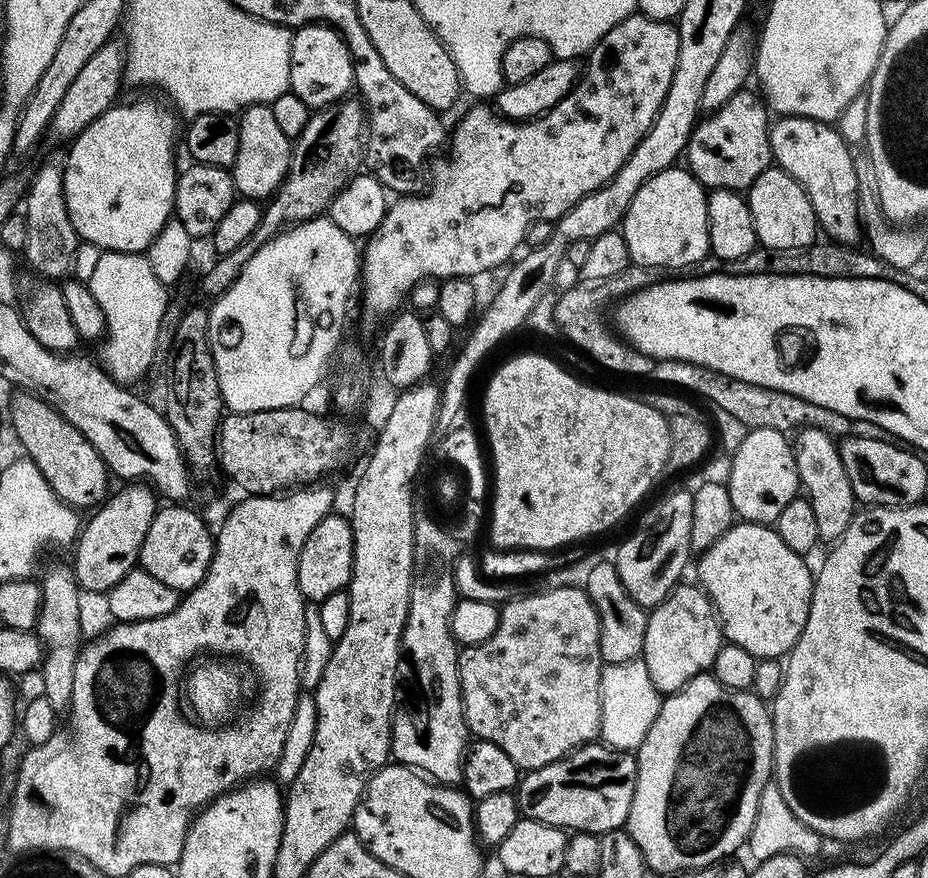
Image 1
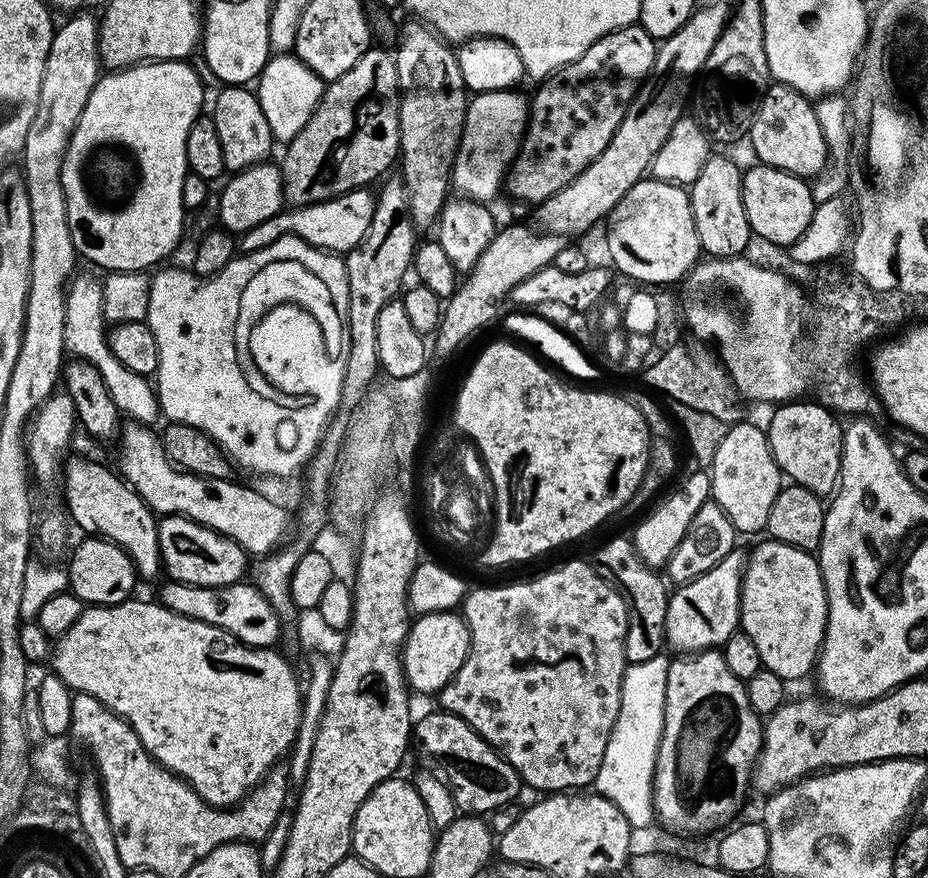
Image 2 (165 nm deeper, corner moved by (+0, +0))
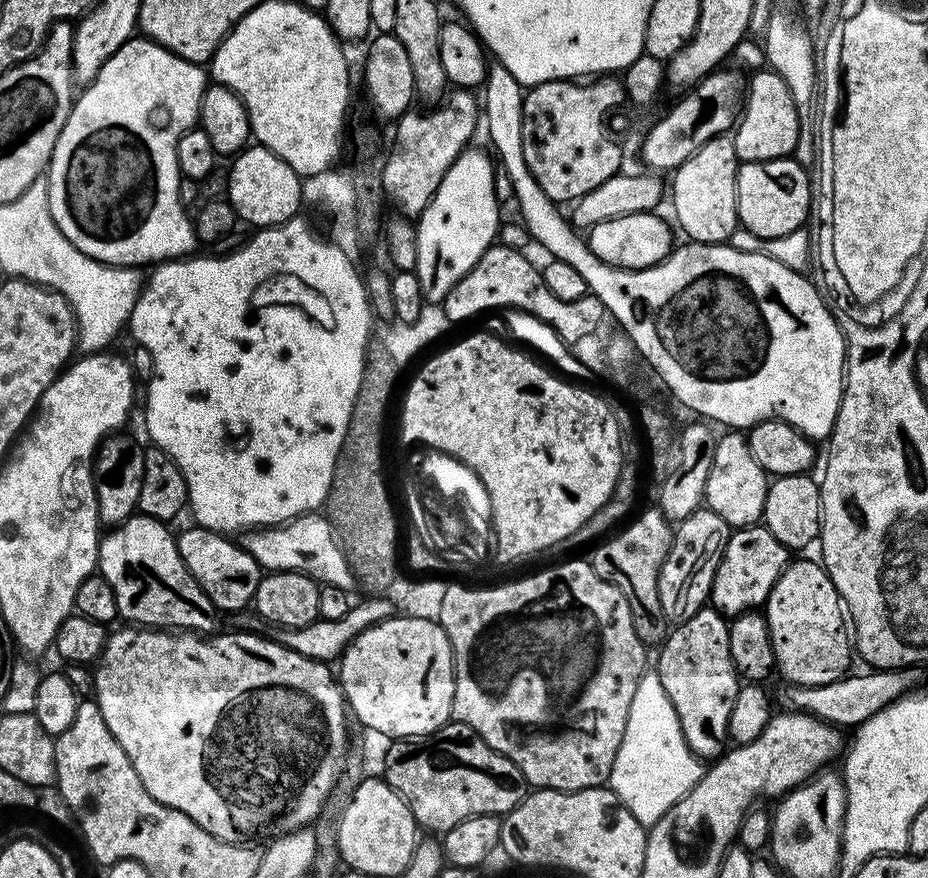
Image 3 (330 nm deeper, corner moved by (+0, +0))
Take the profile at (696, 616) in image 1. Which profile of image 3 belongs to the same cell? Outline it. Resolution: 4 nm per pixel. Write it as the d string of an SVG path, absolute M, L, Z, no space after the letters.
M763 526L735 529L726 542L726 550L718 562L712 583L711 607L725 618L735 618L744 612L759 609L768 600L774 582L790 563L790 552Z

